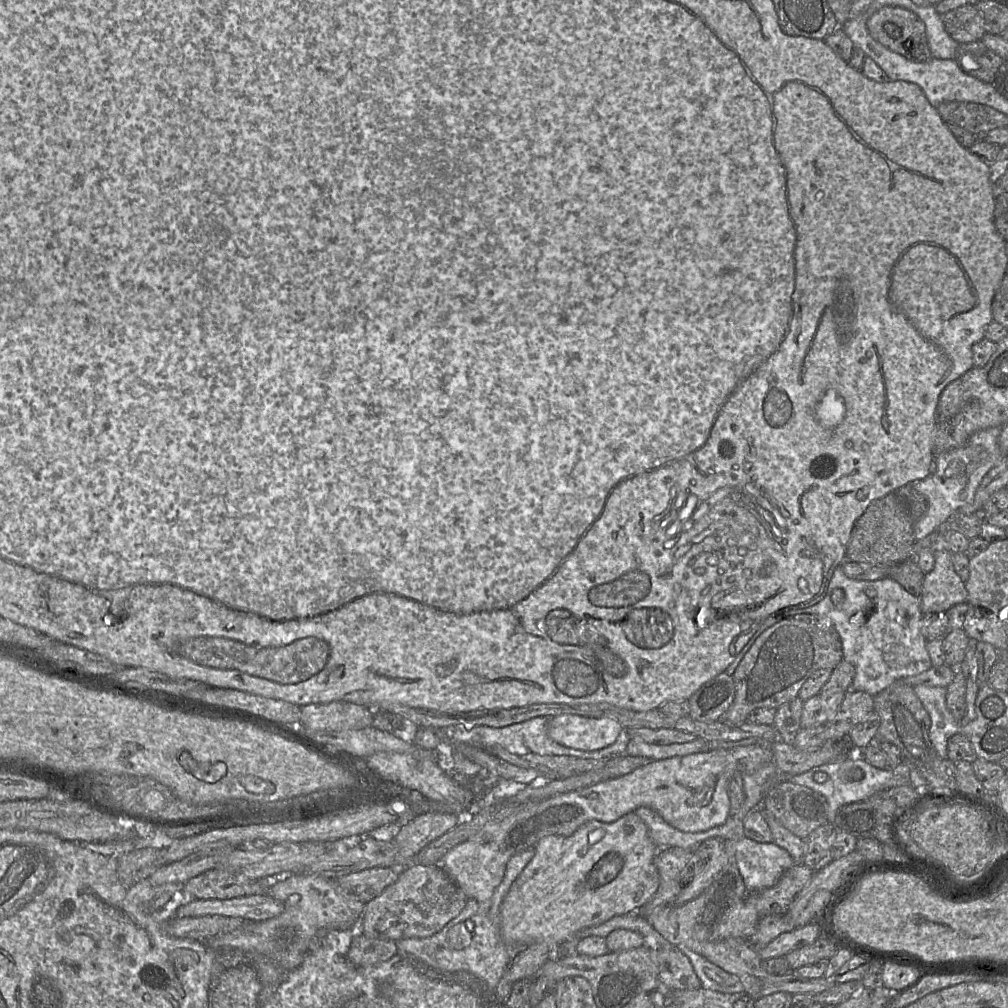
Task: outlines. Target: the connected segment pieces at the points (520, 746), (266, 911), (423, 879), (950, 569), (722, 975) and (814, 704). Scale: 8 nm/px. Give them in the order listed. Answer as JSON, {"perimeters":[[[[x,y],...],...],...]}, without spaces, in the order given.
{"perimeters":[[[[546,717],[531,718],[527,721],[512,724],[503,728],[492,728],[488,726],[477,726],[466,728],[464,726],[456,726],[448,730],[449,740],[453,745],[468,744],[485,751],[491,751],[492,747],[502,747],[512,754],[523,756],[526,754],[544,755],[564,755],[573,756],[580,759],[600,759],[603,757],[603,748],[595,751],[583,751],[562,746],[555,742],[548,735],[548,721]]],[[[267,894],[241,896],[232,899],[194,899],[181,906],[175,917],[222,915],[250,920],[266,920],[278,916],[283,904]]],[[[410,865],[401,868],[398,879],[365,904],[363,935],[393,941],[430,937],[455,918],[467,901],[466,894],[440,865]]],[[[937,548],[934,557],[934,568],[925,574],[920,595],[924,615],[945,613],[951,607],[967,602],[968,597],[965,583],[954,569],[952,553],[946,548]]],[[[677,945],[677,948],[690,960],[702,988],[730,994],[744,992],[743,984],[736,975],[726,972],[688,947]]],[[[838,691],[832,695],[819,693],[804,701],[800,727],[811,728],[824,725],[836,714],[845,693],[845,691]]]]}

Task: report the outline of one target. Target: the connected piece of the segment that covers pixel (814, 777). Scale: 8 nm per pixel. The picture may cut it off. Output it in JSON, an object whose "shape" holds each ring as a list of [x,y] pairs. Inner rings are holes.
{"shape":[[[858,751],[857,756],[838,759],[827,764],[814,767],[799,775],[787,777],[787,780],[798,785],[808,787],[823,795],[827,801],[828,823],[834,823],[836,813],[840,807],[846,804],[868,801],[873,795],[884,791],[886,783],[892,778],[892,769],[878,769],[867,763]],[[854,768],[863,770],[864,777],[860,781],[848,781],[848,772]]]}

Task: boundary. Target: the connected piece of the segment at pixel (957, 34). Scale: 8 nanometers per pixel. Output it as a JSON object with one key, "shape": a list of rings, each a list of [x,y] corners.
{"shape":[[[965,4],[941,16],[946,31],[958,43],[978,41],[986,34],[984,18],[976,4]]]}

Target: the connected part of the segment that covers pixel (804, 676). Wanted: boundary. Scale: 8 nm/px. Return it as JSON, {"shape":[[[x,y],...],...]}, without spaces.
{"shape":[[[785,615],[753,643],[736,668],[735,697],[721,717],[730,726],[740,726],[758,708],[777,710],[798,697],[800,688],[815,672],[833,670],[843,660],[840,636],[831,620],[822,615]]]}

